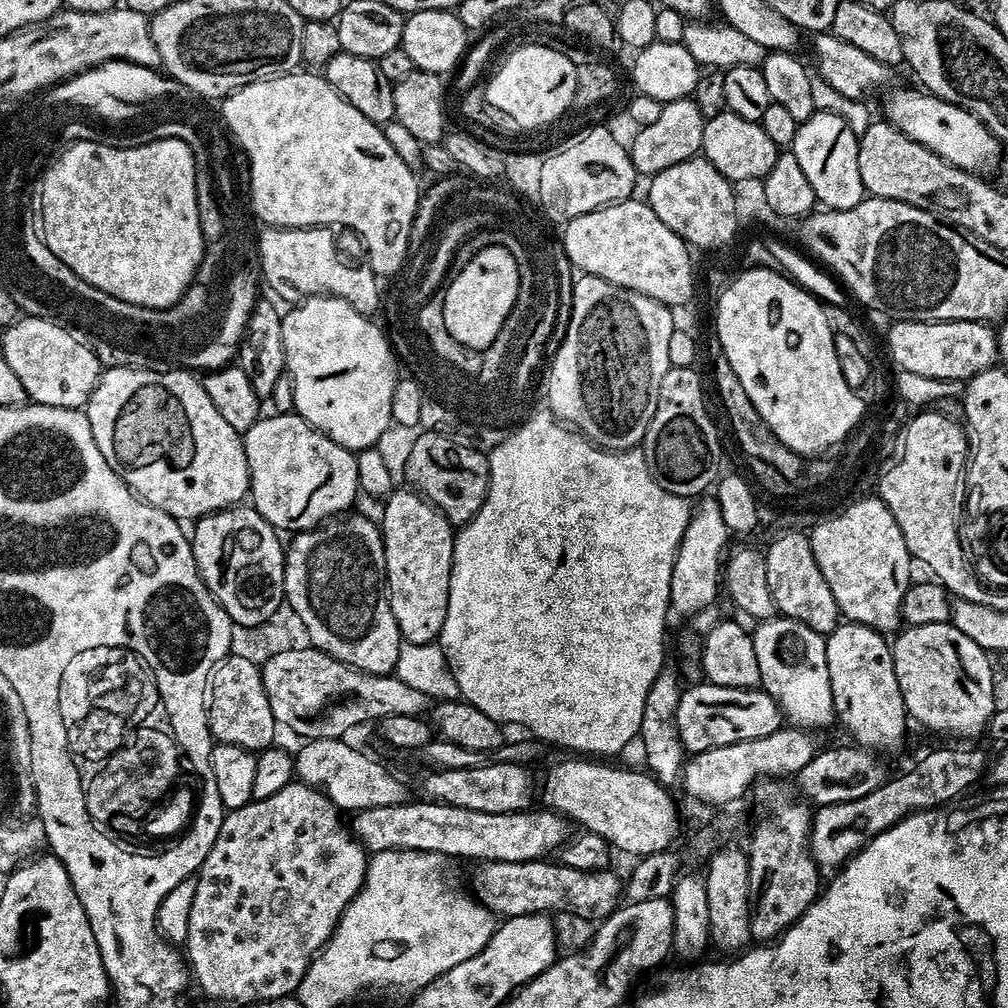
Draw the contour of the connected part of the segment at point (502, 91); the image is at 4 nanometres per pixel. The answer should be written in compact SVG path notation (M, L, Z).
M523 44L520 48L513 48L507 53L508 56L500 64L496 73L491 73L492 81L486 84L488 97L493 106L498 106L506 114L511 114L514 122L518 122L526 130L540 128L543 124L552 124L567 108L573 107L572 99L576 89L576 65L570 62L566 54L554 50L545 44Z

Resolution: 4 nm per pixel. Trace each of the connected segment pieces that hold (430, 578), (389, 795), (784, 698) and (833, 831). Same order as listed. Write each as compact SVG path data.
M399 488L389 492L383 501L388 601L401 637L410 644L431 644L446 622L454 526L419 492Z
M323 736L321 740L301 743L301 748L294 752L295 779L318 789L327 800L348 814L405 803L410 796L407 786L382 761L367 756L362 749L348 742L344 738L335 740Z
M775 615L751 629L754 655L758 657L760 688L780 708L780 715L793 728L828 728L836 720L834 694L830 690L830 666L826 666L826 639L810 626L788 616Z
M956 746L960 748L936 748L928 752L913 768L908 768L904 776L893 775L884 781L878 790L866 794L866 798L854 798L854 802L838 802L837 804L821 804L812 815L812 829L808 835L808 849L816 859L821 869L839 869L848 863L852 857L857 856L878 834L890 830L902 818L913 816L916 812L925 812L931 808L944 808L951 805L967 788L972 788L985 777L990 763L989 753L984 753L980 748L968 748L972 746Z

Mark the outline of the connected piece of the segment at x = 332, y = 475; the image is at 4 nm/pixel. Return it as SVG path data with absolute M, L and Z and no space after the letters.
M268 414L261 415L258 422L254 422L254 426L250 426L250 430L243 433L242 439L244 449L246 450L246 462L248 463L248 482L250 485L250 504L256 509L258 514L262 514L262 518L266 518L266 522L270 522L272 527L277 530L283 530L288 534L304 532L308 528L319 528L321 524L349 511L348 508L355 502L356 496L361 495L360 483L358 482L358 462L356 461L356 453L343 448L338 442L334 442L326 434L322 434L312 424L307 422L300 416L295 414Z

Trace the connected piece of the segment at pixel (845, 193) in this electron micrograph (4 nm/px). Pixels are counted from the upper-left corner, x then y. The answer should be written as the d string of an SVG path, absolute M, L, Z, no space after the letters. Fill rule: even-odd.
M818 110L798 125L790 151L794 158L798 158L798 166L802 166L810 186L814 186L817 201L825 209L833 212L850 210L864 200L866 193L862 186L862 174L858 174L859 145L854 130L850 130L838 114Z

